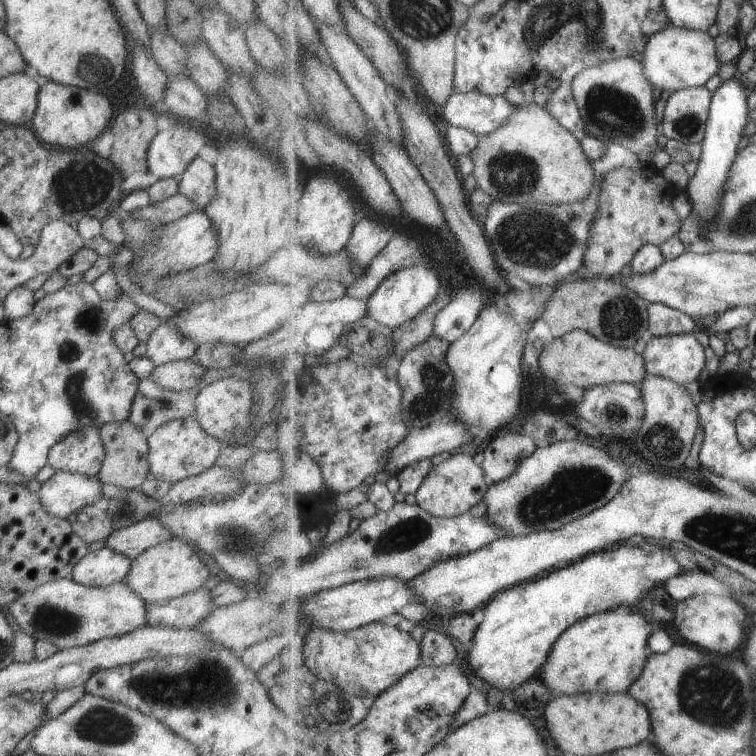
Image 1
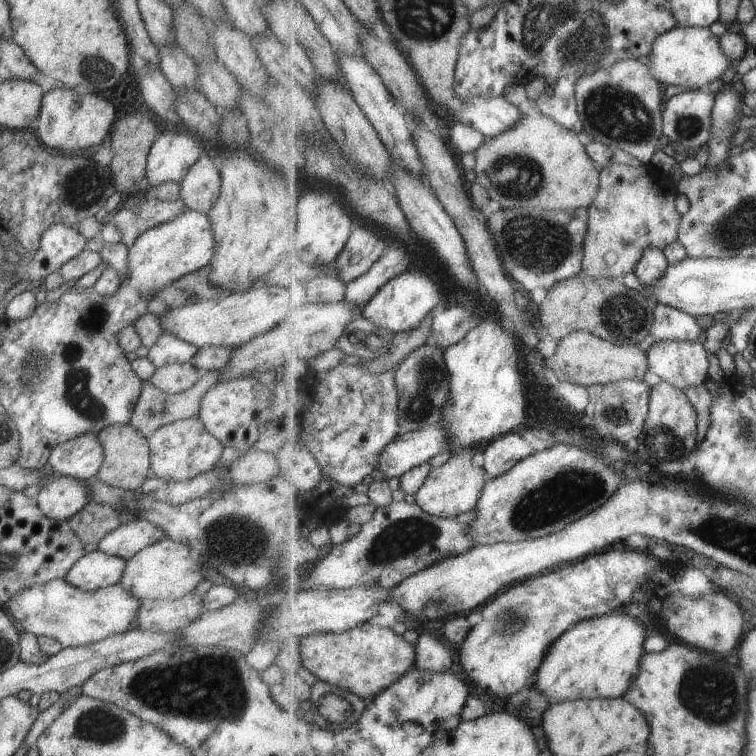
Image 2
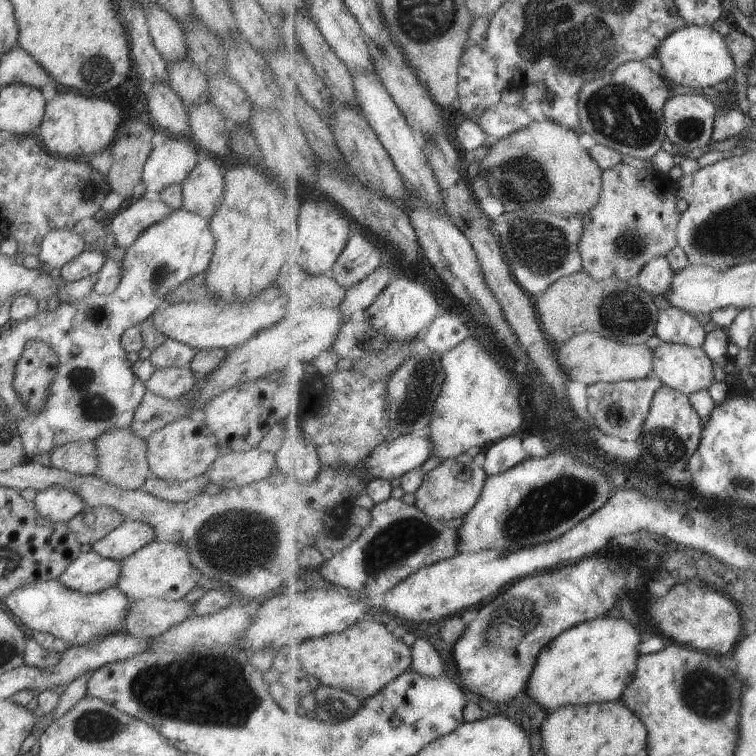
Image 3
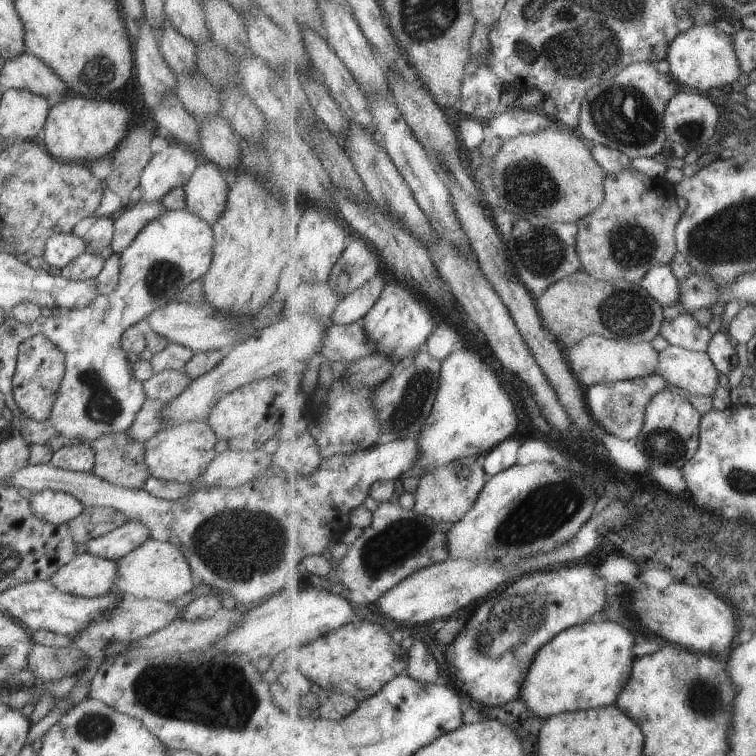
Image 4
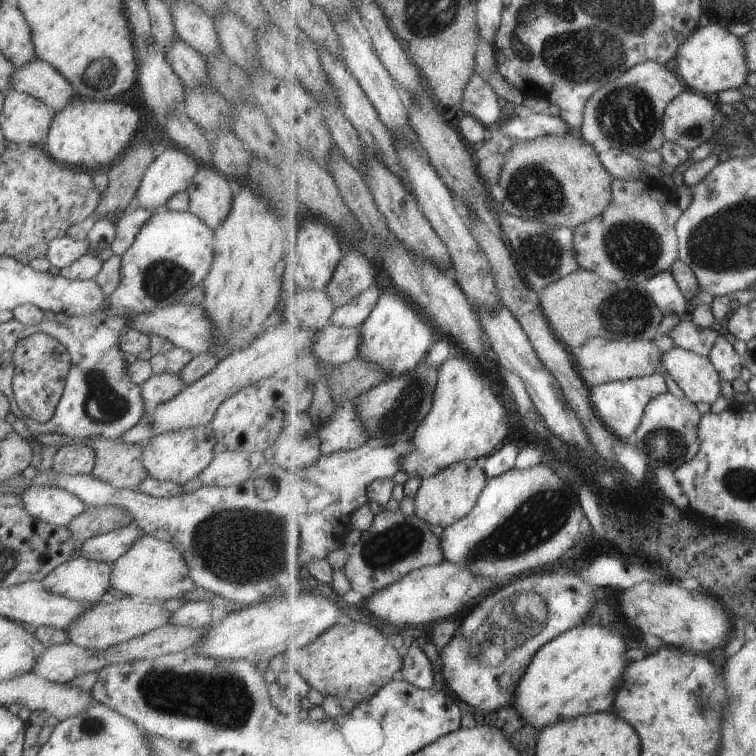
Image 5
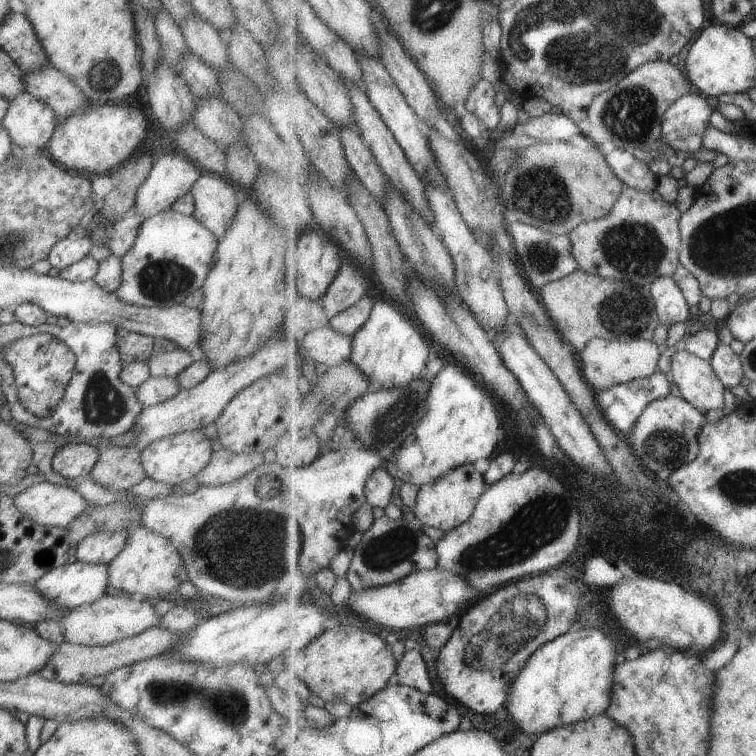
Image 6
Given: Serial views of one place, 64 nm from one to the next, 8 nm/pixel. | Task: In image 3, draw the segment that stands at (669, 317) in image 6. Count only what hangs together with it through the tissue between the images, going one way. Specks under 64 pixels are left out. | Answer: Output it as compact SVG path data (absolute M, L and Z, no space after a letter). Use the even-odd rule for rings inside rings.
M667 257L651 259L637 276L636 283L657 297L667 297L675 272Z

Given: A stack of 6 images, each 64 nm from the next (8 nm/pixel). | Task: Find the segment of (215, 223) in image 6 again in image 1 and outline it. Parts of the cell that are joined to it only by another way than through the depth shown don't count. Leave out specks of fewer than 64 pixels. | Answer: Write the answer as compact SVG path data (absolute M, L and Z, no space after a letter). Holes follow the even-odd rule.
M195 157L178 178L178 193L203 211L215 194L214 168L201 157Z

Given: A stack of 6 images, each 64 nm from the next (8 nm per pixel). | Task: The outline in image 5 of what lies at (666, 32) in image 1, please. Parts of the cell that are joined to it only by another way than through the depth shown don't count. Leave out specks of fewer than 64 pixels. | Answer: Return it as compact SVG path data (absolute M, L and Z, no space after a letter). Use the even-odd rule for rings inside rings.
M723 21L703 23L679 47L675 61L677 65L674 70L687 84L688 90L697 90L710 97L721 90L745 86L747 76L751 74L743 39L730 32Z

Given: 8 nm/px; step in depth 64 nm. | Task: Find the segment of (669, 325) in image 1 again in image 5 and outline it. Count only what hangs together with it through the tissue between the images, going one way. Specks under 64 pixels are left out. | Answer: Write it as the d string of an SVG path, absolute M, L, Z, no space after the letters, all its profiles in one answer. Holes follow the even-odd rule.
M685 316L668 335L675 346L709 357L720 334L715 327L698 328L689 316Z

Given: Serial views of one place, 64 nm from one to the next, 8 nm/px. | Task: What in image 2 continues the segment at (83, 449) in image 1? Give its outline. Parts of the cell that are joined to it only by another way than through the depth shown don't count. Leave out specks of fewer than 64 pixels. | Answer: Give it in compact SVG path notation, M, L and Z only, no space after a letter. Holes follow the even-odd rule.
M85 433L52 448L47 462L53 473L83 481L95 479L102 458L96 435Z

